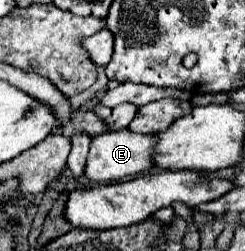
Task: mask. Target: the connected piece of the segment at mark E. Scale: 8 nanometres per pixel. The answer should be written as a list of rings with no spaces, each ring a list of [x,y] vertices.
[[[129,129],[97,135],[91,141],[87,163],[85,163],[85,173],[83,175],[89,181],[105,183],[105,181],[117,181],[117,179],[123,179],[127,175],[137,175],[141,171],[153,169],[153,159],[151,159],[153,147],[155,147],[155,137],[153,135],[133,133]]]

